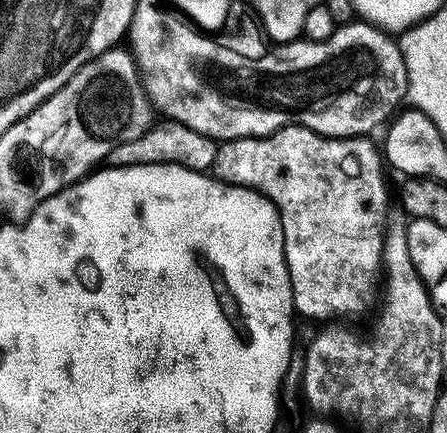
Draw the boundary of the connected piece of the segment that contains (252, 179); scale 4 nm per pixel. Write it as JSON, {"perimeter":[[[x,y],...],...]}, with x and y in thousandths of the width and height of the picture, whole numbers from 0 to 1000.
{"perimeter":[[[638,289],[631,298],[602,307],[597,316],[539,316],[526,326],[501,326],[490,333],[474,393],[477,406],[515,427],[555,432],[586,446],[622,483],[635,533],[635,580],[653,654],[658,721],[669,734],[696,732],[702,741],[729,741],[736,732],[765,737],[765,714],[801,718],[801,704],[810,704],[810,686],[819,686],[819,658],[828,658],[828,621],[850,621],[859,603],[859,531],[866,527],[864,490],[872,483],[872,455],[864,448],[864,409],[855,402],[855,386],[859,388],[859,363],[848,337],[843,333],[837,337],[817,314],[727,316],[671,289]]]}

